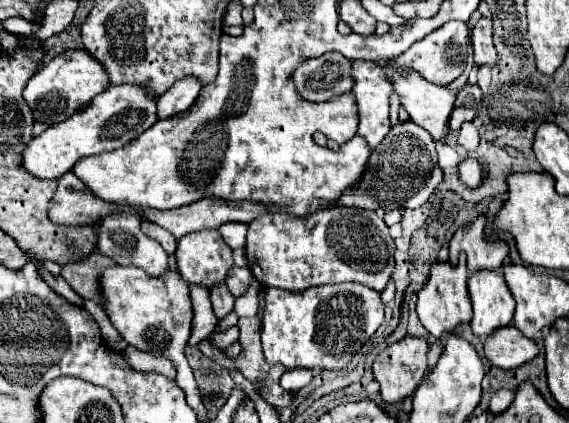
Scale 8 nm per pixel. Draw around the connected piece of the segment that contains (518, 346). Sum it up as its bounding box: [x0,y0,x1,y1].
[484,324,538,370]

